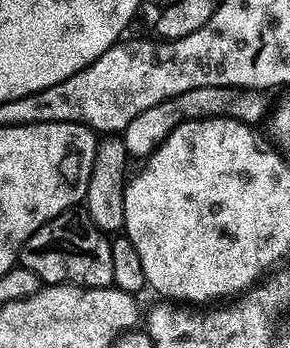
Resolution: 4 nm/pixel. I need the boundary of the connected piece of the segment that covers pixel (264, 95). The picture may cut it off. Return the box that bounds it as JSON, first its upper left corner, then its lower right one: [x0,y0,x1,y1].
[122,85,271,158]

